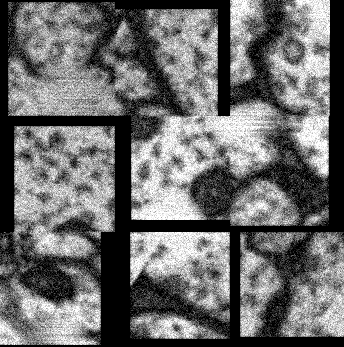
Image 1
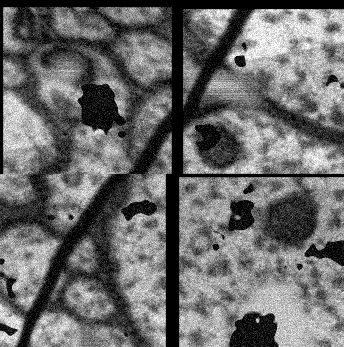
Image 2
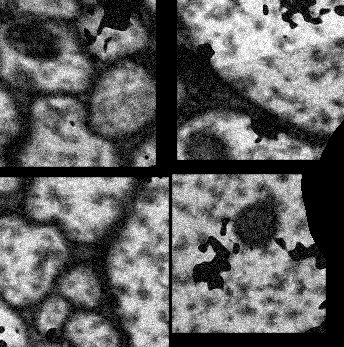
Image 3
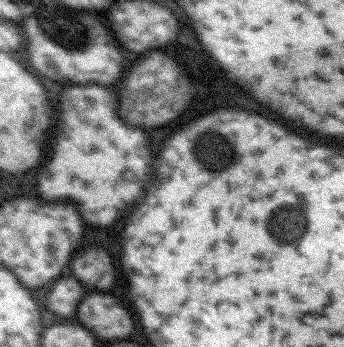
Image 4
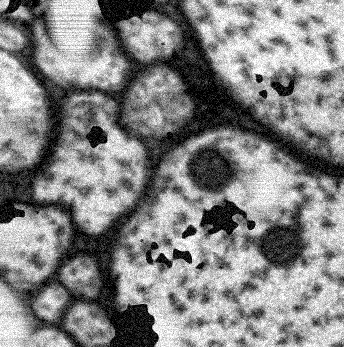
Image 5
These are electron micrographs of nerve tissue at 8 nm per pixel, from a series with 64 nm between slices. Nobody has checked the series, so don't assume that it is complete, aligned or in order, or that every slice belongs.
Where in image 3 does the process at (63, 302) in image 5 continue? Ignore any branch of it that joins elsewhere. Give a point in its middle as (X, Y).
(53, 311)

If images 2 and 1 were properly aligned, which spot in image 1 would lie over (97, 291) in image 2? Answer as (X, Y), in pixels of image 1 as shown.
(138, 73)

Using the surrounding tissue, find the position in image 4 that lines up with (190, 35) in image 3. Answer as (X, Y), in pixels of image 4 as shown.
(200, 33)

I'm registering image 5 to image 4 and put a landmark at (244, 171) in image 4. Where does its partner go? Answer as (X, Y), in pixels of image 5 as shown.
(240, 189)

